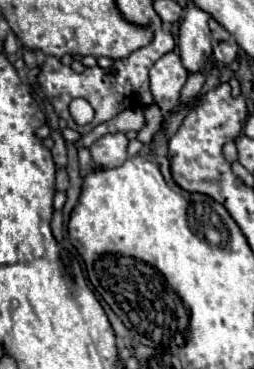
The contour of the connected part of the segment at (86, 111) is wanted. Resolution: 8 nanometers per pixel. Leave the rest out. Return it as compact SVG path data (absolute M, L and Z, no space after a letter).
M82 98L72 100L69 105L70 113L73 119L79 125L90 123L94 118L94 110L91 105Z

